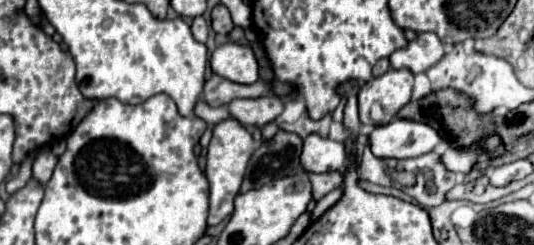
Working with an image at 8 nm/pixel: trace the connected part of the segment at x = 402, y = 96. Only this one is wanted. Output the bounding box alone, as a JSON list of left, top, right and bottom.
[359,70,413,126]

